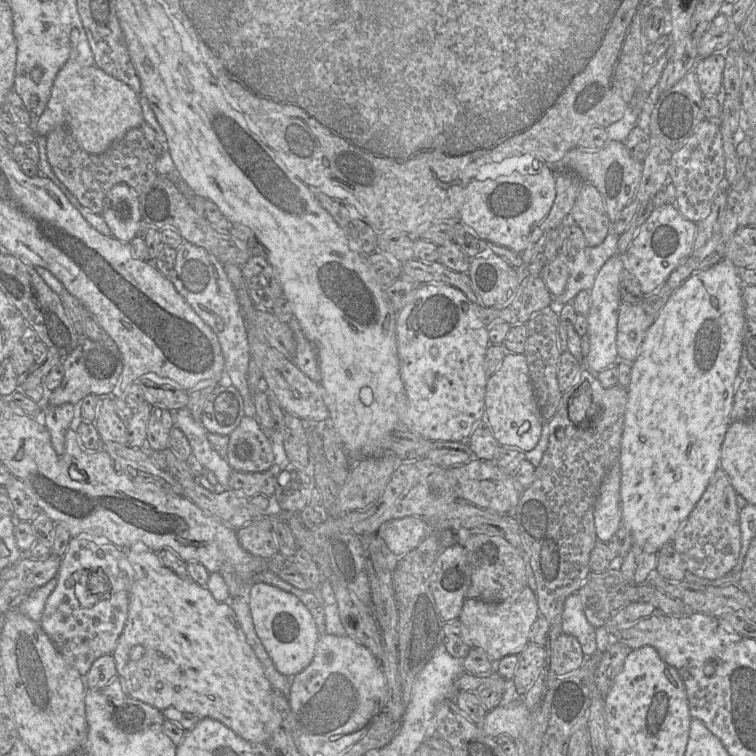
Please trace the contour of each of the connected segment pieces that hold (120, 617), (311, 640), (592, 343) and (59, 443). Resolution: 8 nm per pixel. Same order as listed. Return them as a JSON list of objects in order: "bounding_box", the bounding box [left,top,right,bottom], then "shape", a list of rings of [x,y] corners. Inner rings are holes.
[{"bounding_box":[40,533,135,677],"shape":[[[82,533],[70,539],[56,577],[57,585],[46,600],[40,625],[66,661],[85,677],[93,662],[102,655],[112,654],[117,644],[128,618],[135,572],[126,550],[105,538]]]},{"bounding_box":[249,582,320,678],"shape":[[[253,582],[249,608],[255,631],[277,671],[288,678],[304,670],[312,661],[320,636],[308,608],[293,594],[265,582]]]},{"bounding_box":[584,253,624,373],"shape":[[[618,253],[609,258],[602,266],[590,292],[590,308],[587,315],[589,353],[584,365],[594,373],[598,373],[620,361],[616,345],[617,325],[619,316],[619,284],[624,269],[624,257]]]},{"bounding_box":[41,403,74,454],"shape":[[[71,403],[42,407],[41,422],[49,431],[52,446],[57,454],[64,453],[65,433],[73,417],[74,406]]]}]

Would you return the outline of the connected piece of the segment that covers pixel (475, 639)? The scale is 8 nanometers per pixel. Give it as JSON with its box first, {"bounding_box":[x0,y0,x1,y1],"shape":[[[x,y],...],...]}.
{"bounding_box":[459,586,540,662],"shape":[[[525,586],[516,597],[500,603],[488,603],[466,598],[459,619],[463,624],[463,637],[471,647],[479,647],[494,662],[508,655],[519,655],[529,643],[529,632],[540,615],[537,595]]]}

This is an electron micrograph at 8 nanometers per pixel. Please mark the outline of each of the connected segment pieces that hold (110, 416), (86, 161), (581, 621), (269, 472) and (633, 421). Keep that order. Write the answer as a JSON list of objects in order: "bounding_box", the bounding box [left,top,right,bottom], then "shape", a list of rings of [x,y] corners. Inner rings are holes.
[{"bounding_box":[93,396,127,445],"shape":[[[113,396],[100,397],[93,422],[102,441],[127,445],[127,428],[115,412]]]},{"bounding_box":[47,127,158,214],"shape":[[[57,127],[47,134],[47,158],[63,185],[78,202],[92,213],[101,214],[108,191],[117,184],[125,184],[140,195],[143,189],[158,175],[156,157],[151,154],[140,128],[128,130],[104,152],[89,154],[74,139],[66,127]]]},{"bounding_box":[562,593,597,657],"shape":[[[572,593],[565,600],[562,633],[577,638],[586,657],[597,652],[596,628],[587,620],[578,593]]]},{"bounding_box":[228,464,281,497],"shape":[[[272,464],[263,472],[242,472],[231,471],[228,486],[246,497],[255,494],[263,494],[271,497],[277,486],[277,476],[281,471],[280,467]]]},{"bounding_box":[621,258,746,553],"shape":[[[724,258],[709,269],[692,274],[670,296],[640,347],[637,358],[631,364],[631,382],[628,387],[625,422],[621,441],[621,508],[622,524],[631,533],[633,543],[647,552],[657,553],[661,547],[671,543],[681,524],[687,519],[706,490],[714,472],[719,467],[721,446],[730,424],[730,412],[737,384],[738,365],[742,352],[742,338],[746,314],[742,298],[740,270]]]}]

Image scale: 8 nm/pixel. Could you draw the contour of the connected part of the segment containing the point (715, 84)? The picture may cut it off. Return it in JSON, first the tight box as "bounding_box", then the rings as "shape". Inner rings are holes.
{"bounding_box":[694,53,725,96],"shape":[[[714,53],[706,58],[699,59],[694,72],[699,88],[704,96],[719,96],[723,86],[723,70],[725,57],[723,53]]]}

